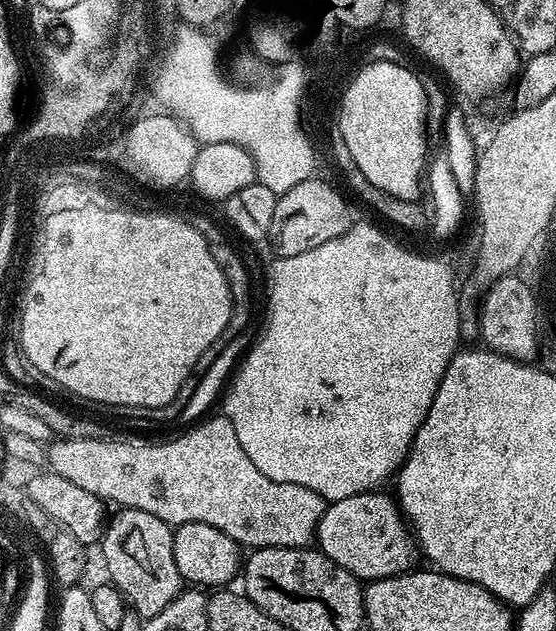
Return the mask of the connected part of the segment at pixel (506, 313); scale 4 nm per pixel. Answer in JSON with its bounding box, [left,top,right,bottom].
[479,276,539,363]

